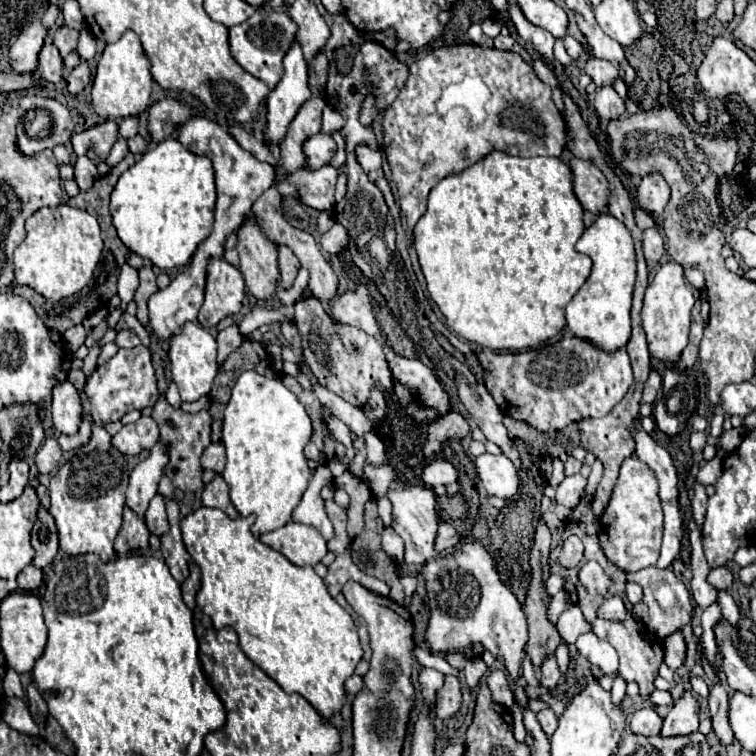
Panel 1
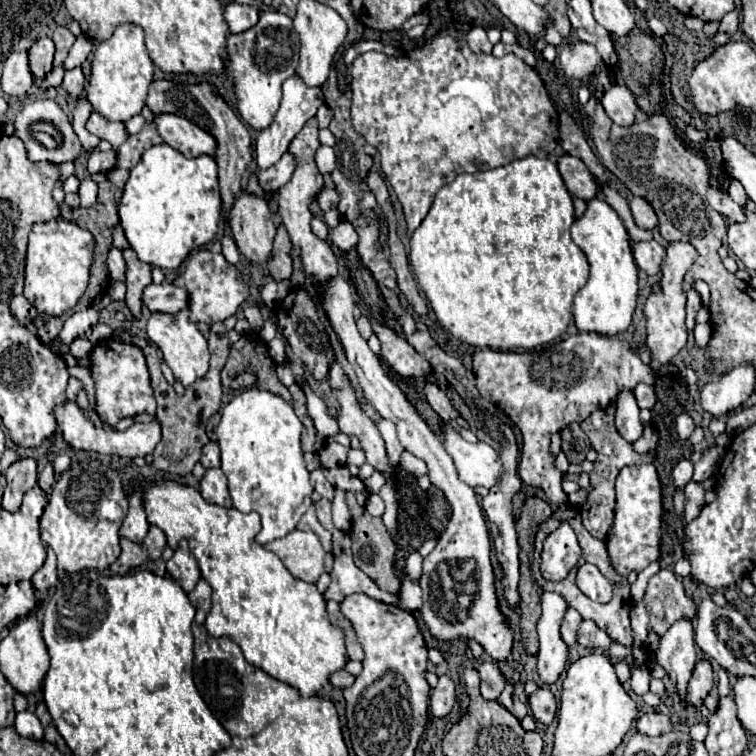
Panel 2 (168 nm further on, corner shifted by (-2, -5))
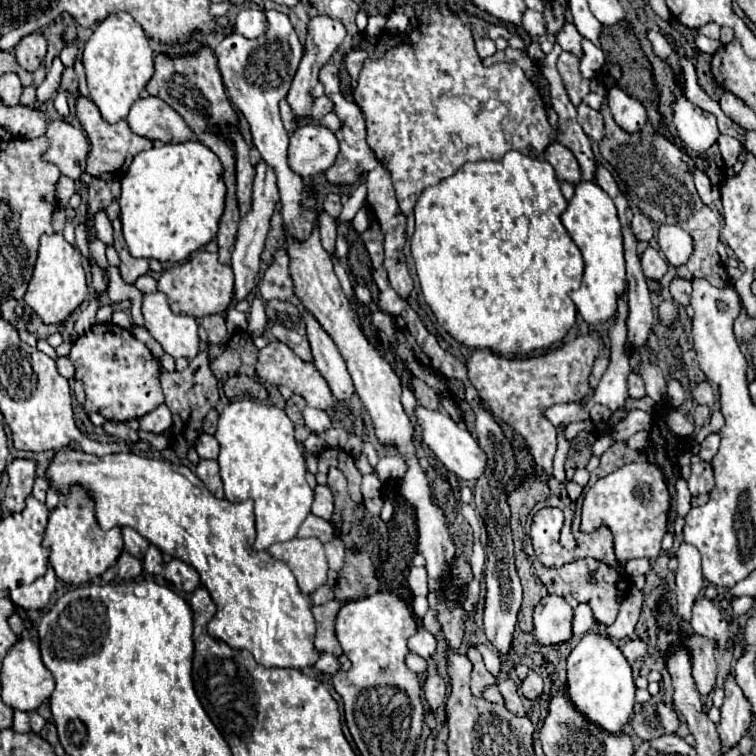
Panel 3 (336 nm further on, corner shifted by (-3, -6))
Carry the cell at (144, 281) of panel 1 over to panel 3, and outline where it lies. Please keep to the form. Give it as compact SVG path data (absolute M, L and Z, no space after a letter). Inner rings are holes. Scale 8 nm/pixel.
M119 221L113 223L113 229L115 229L115 245L113 247L115 247L115 251L121 257L121 267L119 267L121 277L123 277L125 283L133 285L141 275L147 275L149 263L147 263L147 259L135 259L135 257L131 257L127 245L125 245L123 231L121 231L121 223Z

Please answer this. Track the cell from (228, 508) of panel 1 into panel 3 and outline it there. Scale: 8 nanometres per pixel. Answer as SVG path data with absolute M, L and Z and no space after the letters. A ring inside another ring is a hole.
M203 459L199 465L197 465L197 477L205 483L205 487L217 497L221 499L223 497L223 481L219 477L219 463L217 461L207 461Z

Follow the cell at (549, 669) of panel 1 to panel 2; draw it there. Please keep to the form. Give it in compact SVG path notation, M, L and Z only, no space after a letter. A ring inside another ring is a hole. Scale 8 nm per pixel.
M556 592L542 594L542 616L538 620L540 652L538 652L538 672L546 684L554 684L566 668L568 646L560 636L560 624L568 610L566 600Z

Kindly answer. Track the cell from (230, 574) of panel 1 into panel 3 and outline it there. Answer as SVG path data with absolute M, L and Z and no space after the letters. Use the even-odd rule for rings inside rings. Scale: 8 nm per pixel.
M65 447L63 451L57 451L53 463L47 469L47 477L59 493L67 493L67 489L75 483L87 487L95 499L97 521L103 529L111 529L117 525L133 527L145 539L155 543L163 553L169 553L193 565L201 577L203 587L211 593L211 599L217 605L217 613L207 623L207 631L211 637L225 641L233 649L247 649L263 667L307 669L317 663L321 651L313 643L317 623L311 613L311 595L299 589L291 569L283 561L271 557L267 551L253 551L255 515L251 499L243 503L217 499L189 467L163 459L139 457L135 453L113 453L105 457L95 457L73 447Z

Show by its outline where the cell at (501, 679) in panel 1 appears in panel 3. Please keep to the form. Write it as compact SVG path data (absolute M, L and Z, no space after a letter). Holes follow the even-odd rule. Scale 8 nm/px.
M469 647L467 651L467 657L469 661L473 663L473 675L471 675L471 693L475 697L483 697L483 691L485 687L489 685L497 685L497 679L485 669L485 663L483 663L483 657L481 653L475 649L475 647Z

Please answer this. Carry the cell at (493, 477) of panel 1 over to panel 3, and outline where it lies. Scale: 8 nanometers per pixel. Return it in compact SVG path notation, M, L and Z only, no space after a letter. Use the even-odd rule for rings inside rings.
M417 407L415 415L417 415L417 419L423 427L425 443L435 451L435 455L443 461L443 465L451 473L461 477L463 481L475 483L487 467L487 453L479 447L479 443L471 437L471 433L467 429L461 429L449 415L441 413L441 411L431 411L431 409L425 409L425 407Z

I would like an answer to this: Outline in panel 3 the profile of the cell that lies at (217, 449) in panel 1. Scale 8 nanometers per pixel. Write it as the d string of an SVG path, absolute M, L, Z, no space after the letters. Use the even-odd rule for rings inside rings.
M203 433L199 437L199 443L195 445L195 449L197 449L201 459L217 459L217 455L219 455L217 439L213 435L207 435L207 433Z

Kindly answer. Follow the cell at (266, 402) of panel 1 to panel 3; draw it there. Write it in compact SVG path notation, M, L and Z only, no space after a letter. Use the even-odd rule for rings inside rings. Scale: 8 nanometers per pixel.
M255 399L231 401L219 415L215 439L221 445L219 467L221 467L221 479L225 485L225 497L229 501L245 501L247 497L251 497L255 501L257 539L253 547L261 551L277 541L293 539L297 535L299 525L305 521L305 517L311 511L313 491L305 479L307 475L305 473L305 453L293 437L293 421L287 417L287 413L275 405L267 405Z

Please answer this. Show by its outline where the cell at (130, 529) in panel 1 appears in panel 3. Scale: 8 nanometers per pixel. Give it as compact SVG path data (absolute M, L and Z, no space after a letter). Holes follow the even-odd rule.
M123 551L119 561L117 561L117 577L119 579L135 579L143 573L143 563L141 559L133 557L131 553Z

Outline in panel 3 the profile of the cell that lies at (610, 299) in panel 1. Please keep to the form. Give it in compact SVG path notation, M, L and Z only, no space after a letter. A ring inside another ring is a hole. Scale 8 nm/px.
M581 181L575 187L575 195L567 205L567 211L561 215L561 221L581 249L585 259L585 275L583 283L577 291L571 293L571 299L583 317L585 323L595 325L611 319L617 313L619 299L627 293L627 275L625 275L625 259L623 259L623 235L621 223L617 217L617 209L611 197L593 181Z

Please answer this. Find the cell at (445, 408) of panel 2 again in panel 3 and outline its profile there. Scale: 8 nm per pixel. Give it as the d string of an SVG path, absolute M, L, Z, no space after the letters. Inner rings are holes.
M413 377L411 383L413 383L413 391L415 391L415 397L417 397L419 405L423 405L423 407L427 407L427 409L439 409L439 407L441 407L437 393L435 393L425 381Z

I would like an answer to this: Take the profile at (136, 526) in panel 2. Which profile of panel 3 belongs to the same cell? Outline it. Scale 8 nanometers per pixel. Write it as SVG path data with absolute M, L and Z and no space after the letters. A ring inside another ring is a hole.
M123 527L121 533L123 533L123 539L125 539L125 549L127 549L131 555L143 559L145 551L147 551L147 547L149 547L149 541L147 541L143 535L139 535L135 529L129 529L129 527Z

